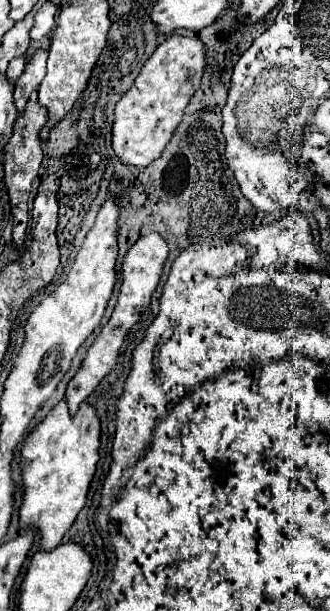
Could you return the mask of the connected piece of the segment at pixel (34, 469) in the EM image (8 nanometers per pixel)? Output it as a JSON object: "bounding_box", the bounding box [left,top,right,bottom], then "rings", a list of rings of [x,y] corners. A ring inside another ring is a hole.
{"bounding_box":[19,400,99,550],"rings":[[[61,400],[45,418],[39,422],[27,440],[21,446],[21,480],[23,480],[23,502],[19,508],[19,526],[25,530],[35,526],[39,530],[39,550],[53,550],[63,534],[69,530],[73,520],[77,518],[79,510],[85,506],[87,490],[91,478],[95,474],[95,466],[99,460],[99,418],[95,408],[89,404],[81,404],[77,414],[69,418],[67,406]]]}

